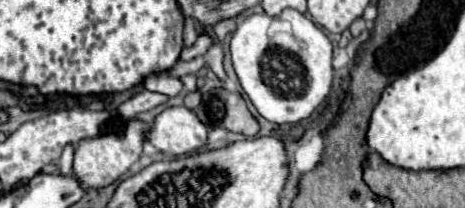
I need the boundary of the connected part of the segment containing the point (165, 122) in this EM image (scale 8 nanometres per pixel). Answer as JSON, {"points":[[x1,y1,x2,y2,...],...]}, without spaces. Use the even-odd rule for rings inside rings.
{"points":[[168,107,152,121,146,139,162,153,186,155,206,141,208,129,186,107]]}

